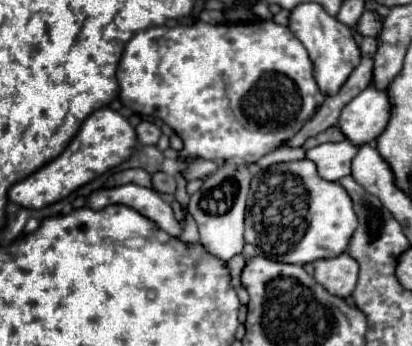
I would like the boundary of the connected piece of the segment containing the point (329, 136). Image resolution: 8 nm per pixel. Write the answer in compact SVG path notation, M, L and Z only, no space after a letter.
M332 125L332 127L328 127L326 131L318 133L316 137L308 139L308 141L304 143L304 149L316 147L316 145L320 145L320 143L328 143L328 141L344 141L344 139L346 139L346 137L344 137L344 135L342 135L342 131L338 129L338 125Z

